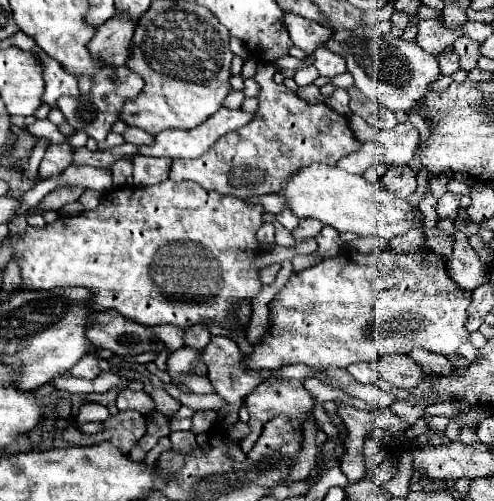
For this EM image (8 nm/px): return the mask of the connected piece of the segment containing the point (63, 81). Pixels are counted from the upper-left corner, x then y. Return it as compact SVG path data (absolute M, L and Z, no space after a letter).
M38 53L38 61L42 65L42 77L46 83L46 91L42 97L44 103L54 107L60 95L72 95L72 97L80 95L76 77L70 75L56 59L52 59L46 53Z

